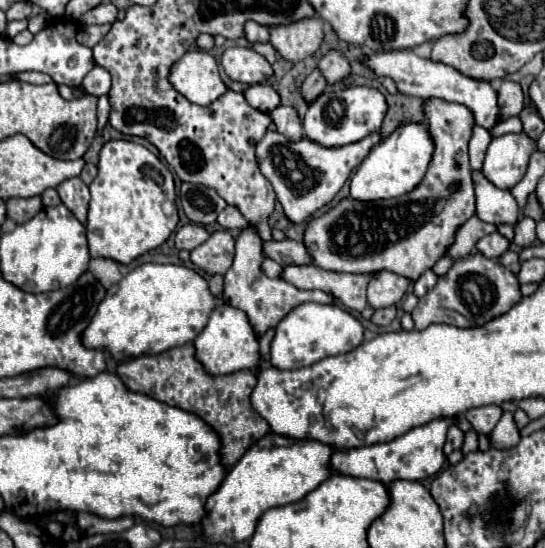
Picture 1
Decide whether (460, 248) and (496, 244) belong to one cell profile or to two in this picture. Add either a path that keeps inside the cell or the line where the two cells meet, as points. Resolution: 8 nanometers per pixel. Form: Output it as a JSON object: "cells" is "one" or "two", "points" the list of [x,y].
{"cells":"two","points":[[476,251],[475,248],[477,242],[482,237],[498,232]]}

